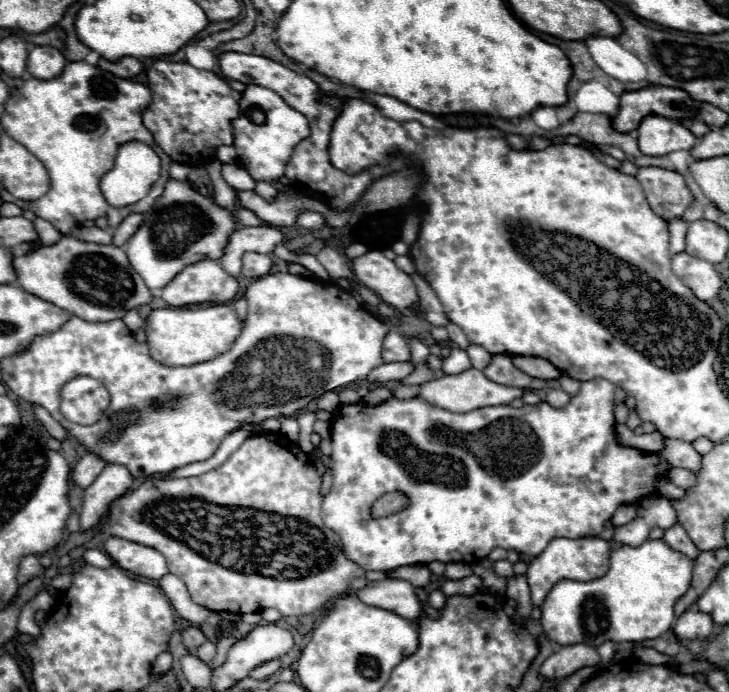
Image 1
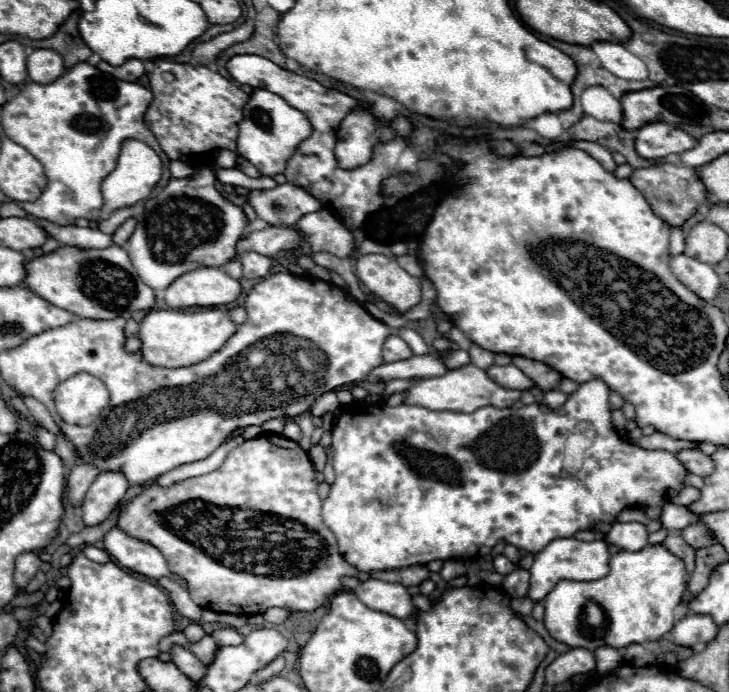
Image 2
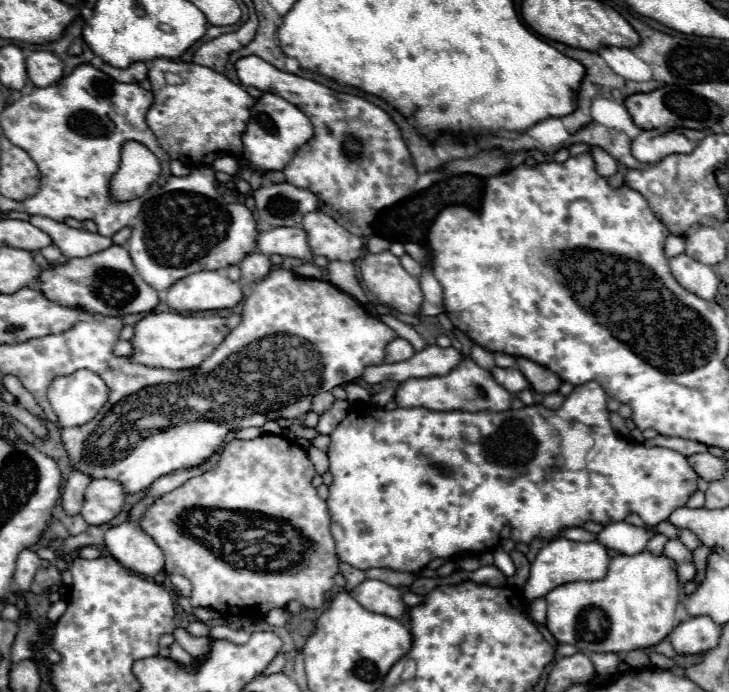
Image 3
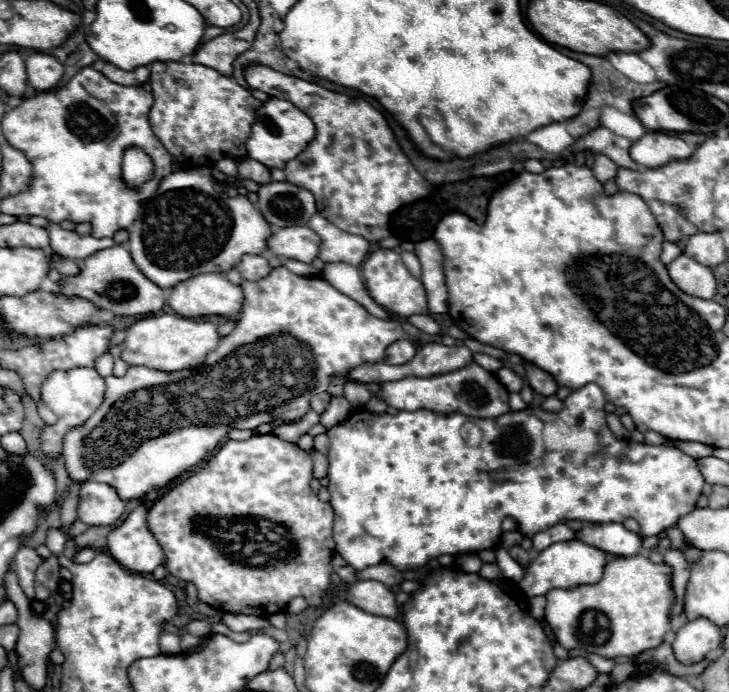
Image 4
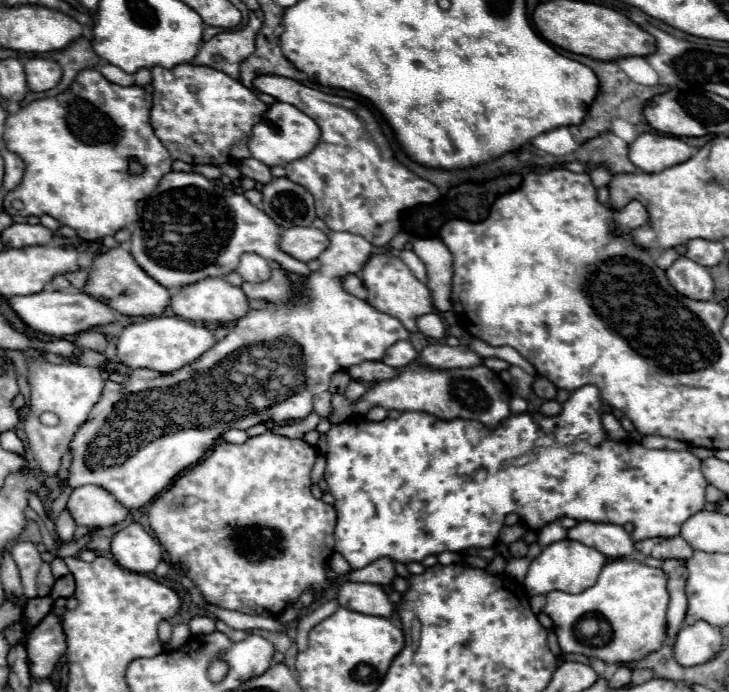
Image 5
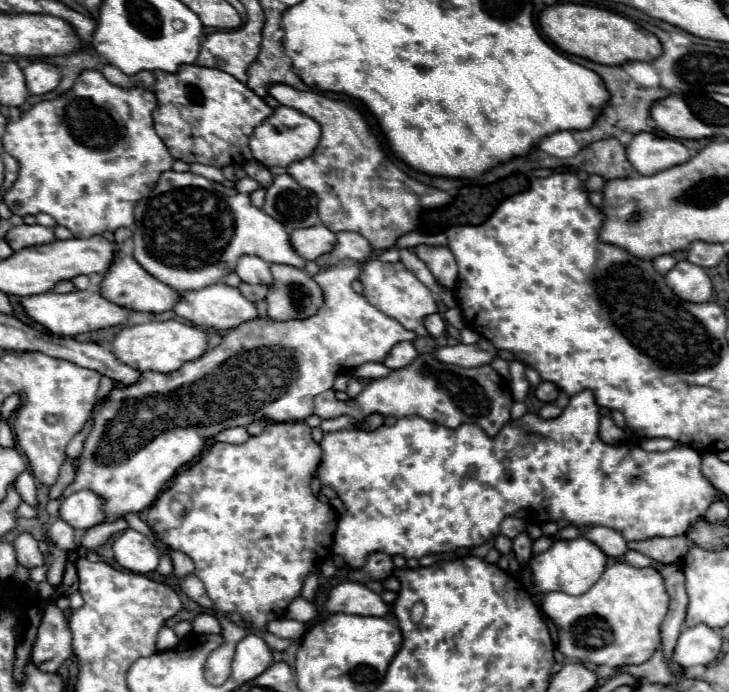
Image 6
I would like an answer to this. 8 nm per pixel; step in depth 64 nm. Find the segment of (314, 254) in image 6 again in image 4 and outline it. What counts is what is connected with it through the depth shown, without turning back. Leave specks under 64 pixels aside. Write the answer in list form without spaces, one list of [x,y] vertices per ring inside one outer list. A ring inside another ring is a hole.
[[[310,226],[296,228],[280,228],[268,240],[270,252],[284,258],[294,258],[300,262],[312,262],[322,246],[320,236]]]

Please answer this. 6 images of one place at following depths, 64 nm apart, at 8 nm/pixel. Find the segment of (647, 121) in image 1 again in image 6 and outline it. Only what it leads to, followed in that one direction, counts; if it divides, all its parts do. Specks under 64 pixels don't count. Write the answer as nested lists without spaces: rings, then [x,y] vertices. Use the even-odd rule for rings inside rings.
[[[652,132],[634,134],[630,146],[626,148],[626,156],[628,162],[644,176],[690,160],[690,152],[680,140],[660,138]]]

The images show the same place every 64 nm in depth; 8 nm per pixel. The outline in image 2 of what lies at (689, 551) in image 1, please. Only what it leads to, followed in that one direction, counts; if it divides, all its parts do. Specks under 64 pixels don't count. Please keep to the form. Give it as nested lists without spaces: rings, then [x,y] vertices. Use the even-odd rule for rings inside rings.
[[[670,532],[668,538],[664,540],[664,546],[666,546],[674,556],[678,556],[680,560],[684,560],[688,572],[694,570],[694,548],[690,548],[690,546],[682,540],[682,536],[680,536],[678,532]]]

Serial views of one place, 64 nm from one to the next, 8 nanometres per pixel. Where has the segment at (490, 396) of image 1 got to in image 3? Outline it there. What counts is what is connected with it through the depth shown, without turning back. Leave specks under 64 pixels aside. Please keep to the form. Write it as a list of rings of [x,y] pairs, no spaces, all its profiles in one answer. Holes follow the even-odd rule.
[[[464,358],[460,368],[454,368],[446,376],[410,378],[400,382],[394,392],[394,402],[400,408],[428,408],[428,410],[462,410],[462,412],[504,412],[510,408],[512,394],[500,386],[492,374],[480,368],[472,358]]]

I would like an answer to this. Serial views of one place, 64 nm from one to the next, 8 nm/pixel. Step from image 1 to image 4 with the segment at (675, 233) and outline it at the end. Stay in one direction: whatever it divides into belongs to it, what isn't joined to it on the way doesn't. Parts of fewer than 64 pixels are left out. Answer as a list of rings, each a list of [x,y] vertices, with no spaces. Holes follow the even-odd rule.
[[[664,242],[664,246],[662,246],[662,254],[660,254],[660,260],[662,260],[664,266],[668,266],[668,264],[670,264],[674,258],[678,258],[680,254],[682,254],[682,250],[680,250],[678,244]]]

